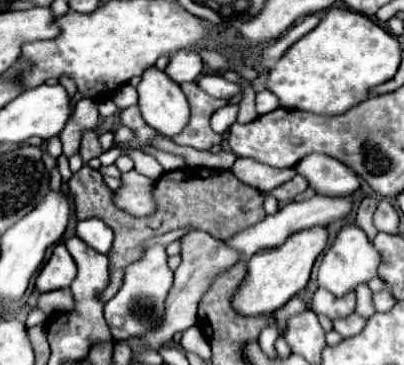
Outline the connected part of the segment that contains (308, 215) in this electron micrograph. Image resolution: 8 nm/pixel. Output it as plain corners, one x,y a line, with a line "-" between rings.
315,195
307,201
293,201
289,205
285,205
279,213
275,215
267,215
261,223
257,223
255,227
247,227
241,233
233,235
231,239
227,239
227,245
241,251
241,261
249,261
249,257
261,249
267,247
279,247
291,233
301,231
301,229
309,229
315,225
327,225
331,221
337,221
341,217
345,217
351,211
353,205
353,197
323,197
323,195

